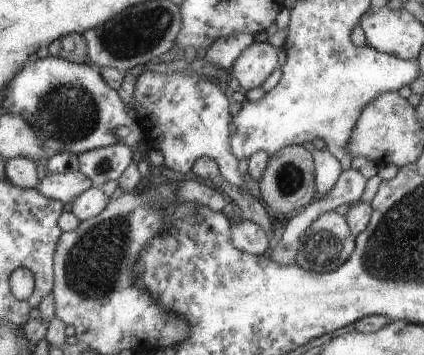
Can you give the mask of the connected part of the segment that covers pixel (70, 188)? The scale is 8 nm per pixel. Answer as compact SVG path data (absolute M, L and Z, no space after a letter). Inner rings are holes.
M80 172L47 174L45 178L35 186L35 190L53 201L59 201L63 205L73 203L85 190L93 184Z

